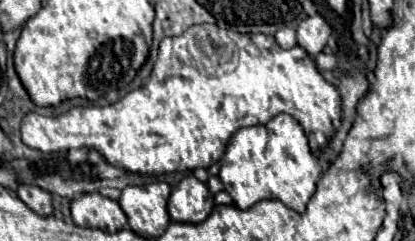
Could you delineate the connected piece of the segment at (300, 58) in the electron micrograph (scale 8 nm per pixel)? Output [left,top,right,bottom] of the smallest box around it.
[21,29,341,175]

